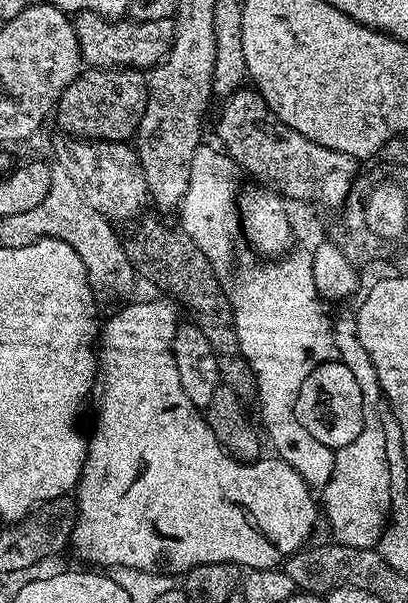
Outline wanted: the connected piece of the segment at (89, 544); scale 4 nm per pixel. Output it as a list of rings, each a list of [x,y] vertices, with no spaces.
[[[152,299],[152,300],[150,300],[150,301],[149,301],[149,303],[132,303],[132,304],[131,304],[131,303],[132,303],[132,302],[129,302],[129,303],[128,303],[128,304],[127,304],[127,305],[124,305],[124,306],[128,306],[128,305],[129,305],[129,307],[124,307],[124,308],[122,308],[122,309],[121,309],[121,311],[116,311],[116,312],[114,312],[114,313],[113,313],[113,315],[112,315],[112,316],[110,316],[110,317],[109,317],[109,319],[108,319],[108,320],[106,320],[106,321],[105,321],[105,323],[104,323],[104,320],[103,320],[103,323],[102,323],[102,330],[101,330],[101,331],[100,331],[100,332],[99,332],[99,335],[98,335],[98,339],[99,339],[99,343],[98,343],[98,375],[99,375],[99,378],[100,378],[100,379],[101,379],[101,380],[102,380],[102,387],[103,387],[103,383],[104,383],[104,392],[102,392],[102,393],[101,393],[101,395],[100,395],[100,412],[98,412],[98,413],[97,413],[97,415],[96,415],[96,428],[94,428],[94,429],[93,429],[93,431],[90,431],[90,438],[89,438],[89,440],[88,440],[88,456],[87,456],[87,457],[86,457],[86,461],[85,461],[85,462],[84,462],[84,468],[83,468],[83,469],[82,469],[82,473],[81,473],[81,474],[80,474],[80,482],[79,482],[79,483],[77,483],[77,485],[76,485],[76,490],[75,490],[75,492],[74,492],[74,498],[75,498],[75,500],[76,500],[76,502],[77,502],[77,504],[78,504],[78,514],[77,514],[77,516],[76,516],[76,524],[75,524],[75,525],[74,525],[74,529],[73,529],[73,530],[72,530],[72,541],[71,541],[71,544],[70,544],[70,547],[71,547],[71,550],[73,550],[73,549],[74,549],[74,550],[76,550],[76,555],[77,555],[77,557],[78,557],[78,558],[80,558],[80,559],[85,559],[85,561],[86,561],[86,562],[88,562],[88,563],[85,563],[85,564],[88,564],[88,565],[91,565],[91,566],[92,566],[92,567],[93,567],[93,568],[96,568],[96,569],[111,569],[111,568],[114,568],[114,567],[129,567],[129,568],[130,568],[130,569],[146,569],[146,570],[147,570],[147,571],[157,571],[157,572],[158,572],[158,573],[162,573],[162,574],[163,574],[163,575],[175,575],[175,576],[177,576],[177,577],[180,577],[180,576],[183,576],[183,575],[184,575],[184,574],[185,574],[185,573],[186,573],[186,572],[188,572],[188,571],[189,571],[189,570],[190,570],[190,568],[192,568],[192,567],[197,567],[197,566],[198,566],[198,565],[214,565],[214,564],[215,564],[215,563],[234,563],[234,564],[236,564],[236,566],[237,566],[237,568],[240,568],[240,569],[251,569],[251,570],[254,570],[254,571],[261,571],[261,570],[262,570],[262,569],[266,569],[266,568],[267,568],[267,567],[274,567],[274,568],[279,568],[279,567],[280,567],[280,566],[281,566],[281,564],[283,564],[283,562],[284,562],[284,560],[285,560],[285,559],[288,559],[288,558],[290,558],[290,557],[291,557],[291,555],[292,555],[292,554],[294,554],[294,553],[295,553],[295,551],[299,551],[299,550],[301,550],[301,548],[303,548],[303,547],[304,547],[304,546],[305,546],[305,544],[307,544],[307,543],[308,543],[308,542],[309,542],[309,540],[311,540],[311,539],[308,539],[308,538],[310,538],[310,537],[311,537],[311,535],[312,535],[312,530],[314,530],[314,529],[315,529],[315,527],[316,527],[316,511],[317,511],[317,515],[318,515],[318,499],[317,499],[317,496],[316,496],[316,499],[315,499],[315,497],[314,497],[314,496],[312,496],[312,495],[315,495],[315,494],[314,494],[314,491],[313,491],[313,488],[311,488],[311,487],[309,487],[309,485],[308,485],[308,483],[307,483],[307,482],[306,482],[306,481],[305,481],[305,479],[303,479],[303,478],[302,478],[302,476],[300,476],[300,475],[299,475],[299,474],[298,474],[298,473],[297,473],[297,471],[295,471],[295,470],[294,470],[294,469],[290,469],[290,465],[286,465],[286,461],[282,461],[282,460],[281,460],[281,459],[280,459],[280,458],[279,458],[279,457],[271,457],[271,458],[272,458],[272,459],[267,459],[267,457],[261,457],[261,458],[259,458],[259,459],[257,459],[257,460],[256,460],[256,462],[255,462],[255,463],[240,463],[240,462],[239,462],[239,461],[238,461],[238,460],[236,460],[236,459],[231,459],[231,457],[230,457],[230,456],[228,456],[228,454],[226,454],[226,452],[224,452],[224,450],[222,450],[222,448],[221,448],[221,447],[220,447],[220,442],[219,442],[219,441],[217,441],[217,439],[216,439],[216,438],[215,438],[215,437],[214,437],[214,433],[213,433],[213,432],[212,432],[212,430],[211,430],[211,429],[210,429],[210,425],[209,425],[209,424],[208,424],[208,423],[207,423],[207,421],[205,421],[205,419],[204,419],[204,416],[203,416],[203,414],[201,414],[201,412],[200,412],[200,411],[199,411],[199,410],[198,410],[198,409],[197,409],[197,407],[195,407],[195,406],[194,406],[194,405],[193,405],[193,403],[192,403],[192,402],[191,402],[191,401],[190,401],[190,397],[186,397],[186,393],[185,393],[185,391],[183,391],[183,389],[182,389],[182,381],[178,381],[178,365],[177,365],[177,364],[176,364],[176,362],[175,362],[175,361],[174,361],[174,353],[173,353],[173,352],[172,352],[172,342],[173,342],[173,341],[174,341],[174,333],[175,333],[175,332],[176,332],[176,328],[177,328],[177,326],[178,326],[178,320],[176,320],[176,307],[177,307],[177,304],[176,304],[176,303],[175,303],[175,302],[172,302],[172,303],[173,303],[173,304],[172,304],[172,303],[163,303],[163,301],[162,301],[162,300],[160,300],[160,299]]]

